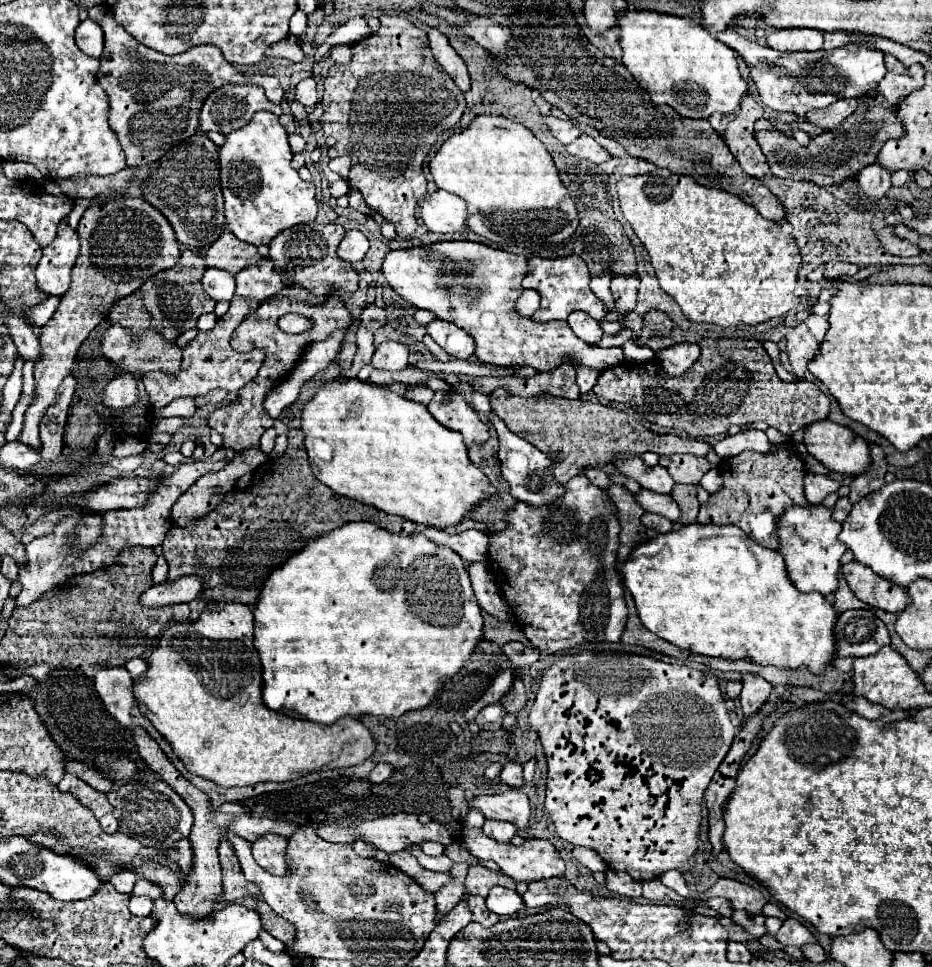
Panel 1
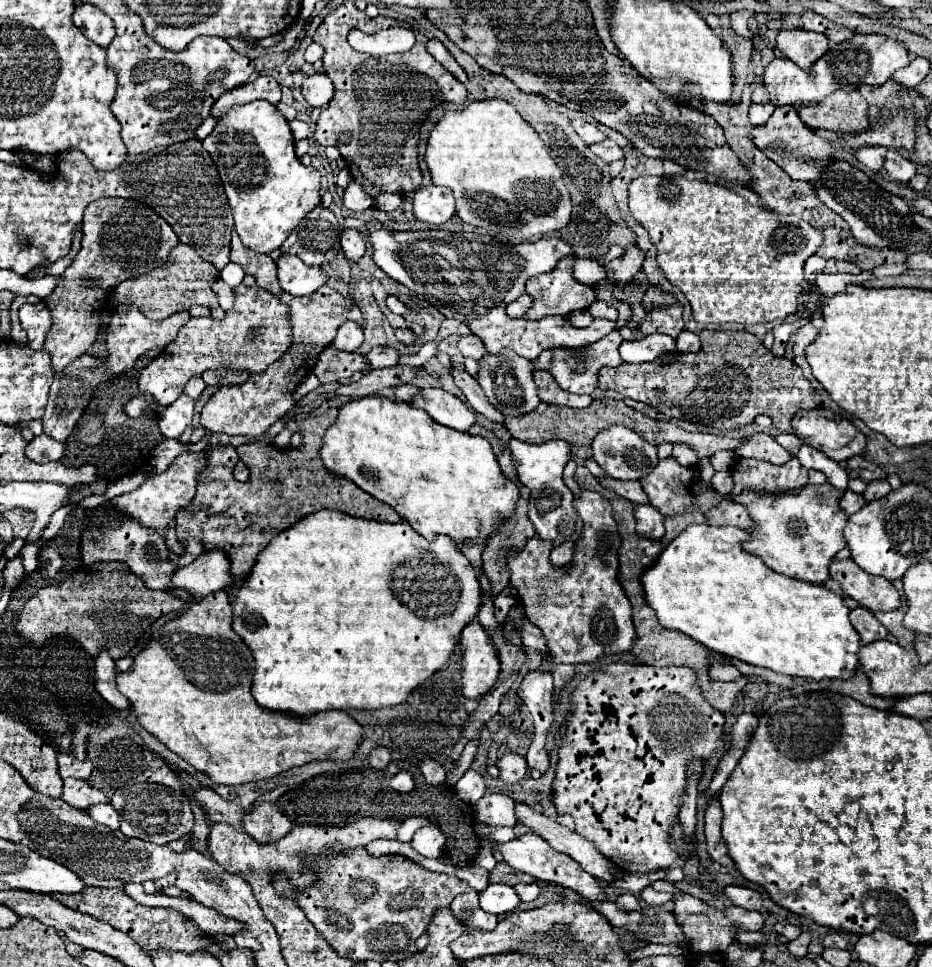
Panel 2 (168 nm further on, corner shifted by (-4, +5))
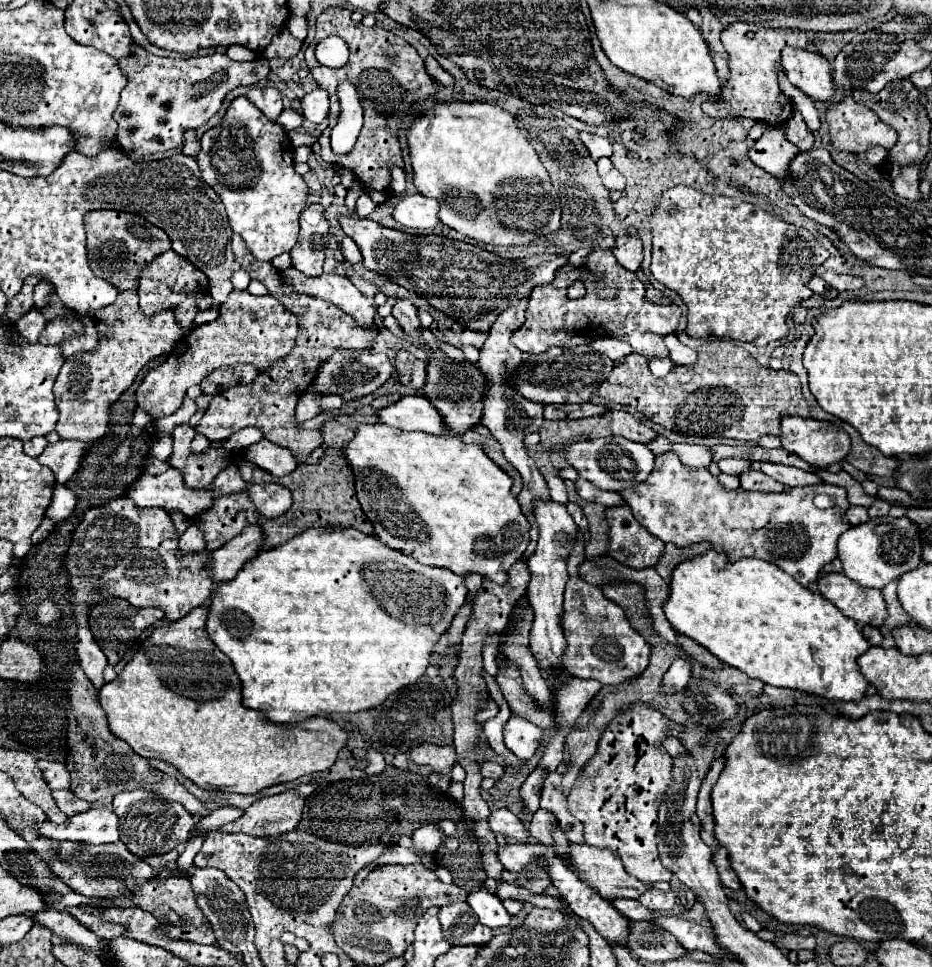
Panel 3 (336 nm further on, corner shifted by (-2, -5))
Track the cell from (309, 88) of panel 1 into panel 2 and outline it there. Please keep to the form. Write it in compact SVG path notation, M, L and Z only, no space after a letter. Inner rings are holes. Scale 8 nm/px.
M324 73L310 75L302 85L302 95L310 107L326 107L334 97L334 83Z

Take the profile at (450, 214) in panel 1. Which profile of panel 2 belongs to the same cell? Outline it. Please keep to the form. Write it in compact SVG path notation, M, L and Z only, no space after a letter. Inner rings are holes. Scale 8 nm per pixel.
M426 185L412 193L414 217L434 225L442 225L456 215L454 195L446 187Z

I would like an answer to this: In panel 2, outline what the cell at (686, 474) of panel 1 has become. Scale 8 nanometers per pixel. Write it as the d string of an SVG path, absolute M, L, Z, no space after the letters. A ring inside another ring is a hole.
M718 451L716 455L710 457L710 461L714 471L730 471L738 461L738 455L734 455L734 451Z

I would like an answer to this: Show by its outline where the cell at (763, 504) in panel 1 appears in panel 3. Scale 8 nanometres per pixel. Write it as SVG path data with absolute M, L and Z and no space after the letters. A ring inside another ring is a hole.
M754 469L740 473L740 487L746 491L762 491L762 493L784 493L784 491L788 491L786 485L782 485L782 483L774 481L772 477L764 475L760 471L754 471Z

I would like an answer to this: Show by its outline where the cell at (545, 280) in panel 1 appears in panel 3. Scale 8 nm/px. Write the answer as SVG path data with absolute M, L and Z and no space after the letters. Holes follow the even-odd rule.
M598 249L588 255L584 267L564 265L564 269L556 271L552 285L540 285L532 289L526 309L526 323L514 333L512 343L526 353L544 353L552 345L589 345L594 337L608 335L626 341L646 359L654 355L664 357L668 355L664 337L678 329L680 315L680 307L674 303L666 307L650 303L644 295L644 284L636 273L624 269L610 249ZM612 276L618 276L618 279L612 279ZM574 279L582 279L587 289L585 296L578 301L572 301L566 295L566 289Z

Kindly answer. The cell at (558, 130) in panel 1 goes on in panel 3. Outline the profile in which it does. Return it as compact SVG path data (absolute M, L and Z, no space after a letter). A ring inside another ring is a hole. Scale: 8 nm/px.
M580 133L580 141L586 145L586 149L590 151L590 157L594 161L598 161L600 157L610 157L612 155L612 147L604 137L596 137L590 133Z

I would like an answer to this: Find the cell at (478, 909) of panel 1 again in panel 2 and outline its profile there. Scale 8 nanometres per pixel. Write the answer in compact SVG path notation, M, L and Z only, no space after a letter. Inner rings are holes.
M468 889L466 893L458 895L450 903L452 915L468 929L482 929L482 931L494 931L498 925L498 917L492 913L486 913L478 905L478 893L474 889Z

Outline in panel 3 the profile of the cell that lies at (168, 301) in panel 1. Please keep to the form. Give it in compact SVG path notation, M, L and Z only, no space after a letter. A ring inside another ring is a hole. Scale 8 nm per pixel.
M172 249L158 255L148 267L142 269L140 285L138 285L138 297L140 297L140 309L146 317L152 317L156 313L162 313L166 309L176 309L184 299L198 297L200 291L208 291L208 277L196 269L190 261L176 255Z

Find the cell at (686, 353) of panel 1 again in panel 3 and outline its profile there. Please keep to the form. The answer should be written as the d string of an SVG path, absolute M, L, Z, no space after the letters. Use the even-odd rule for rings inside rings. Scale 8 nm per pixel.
M674 333L668 335L664 341L666 341L666 347L670 349L670 357L672 357L674 365L692 365L692 363L696 363L696 351L686 347L684 343L680 343L680 339Z

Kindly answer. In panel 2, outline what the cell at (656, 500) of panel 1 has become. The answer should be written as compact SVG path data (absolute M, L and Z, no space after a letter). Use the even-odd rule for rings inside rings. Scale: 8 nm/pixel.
M598 477L598 483L608 487L610 491L616 491L616 495L632 501L632 503L646 503L646 493L640 485L640 481L618 481L610 477Z

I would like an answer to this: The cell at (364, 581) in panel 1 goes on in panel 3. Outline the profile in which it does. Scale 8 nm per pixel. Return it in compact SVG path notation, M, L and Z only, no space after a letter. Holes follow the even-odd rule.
M306 529L304 533L298 533L296 537L274 549L260 551L238 571L232 581L218 585L210 601L206 631L216 647L220 647L220 651L224 651L232 659L234 669L242 681L242 703L246 707L262 711L274 723L300 723L316 715L326 717L332 713L358 713L374 709L382 705L390 695L398 693L402 687L416 683L426 673L434 645L450 629L450 623L456 617L458 609L464 605L466 597L468 587L464 585L462 575L456 575L448 569L422 565L406 553L390 549L376 535L364 535L356 529Z

